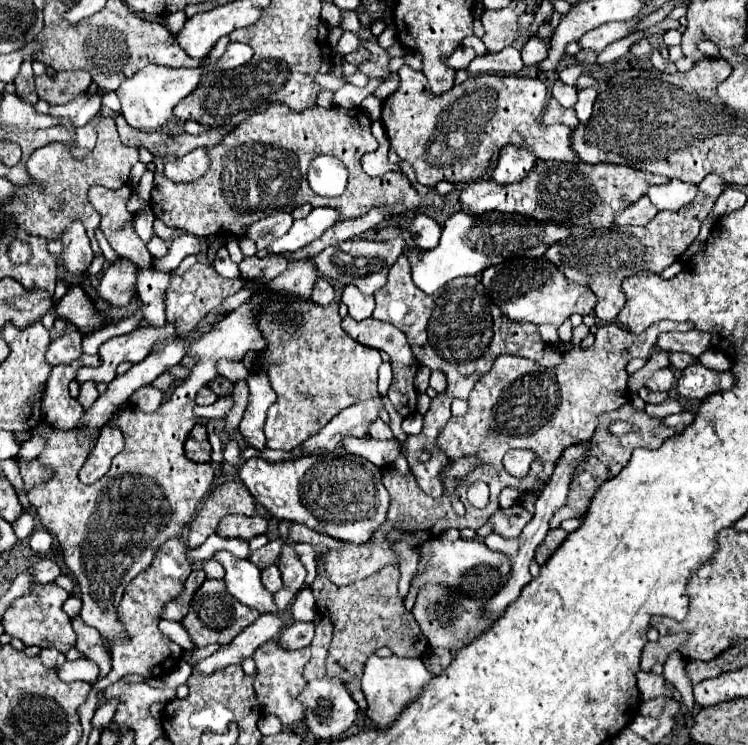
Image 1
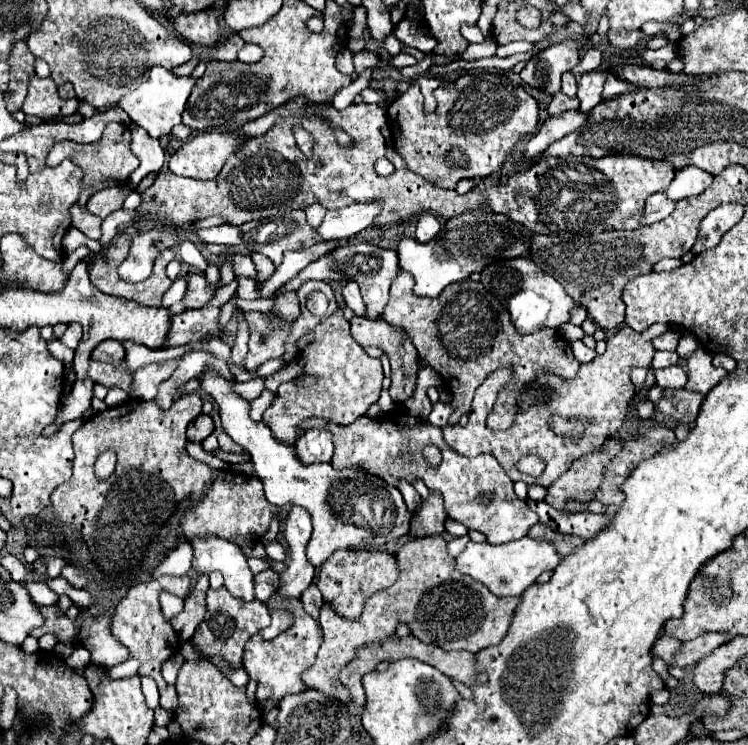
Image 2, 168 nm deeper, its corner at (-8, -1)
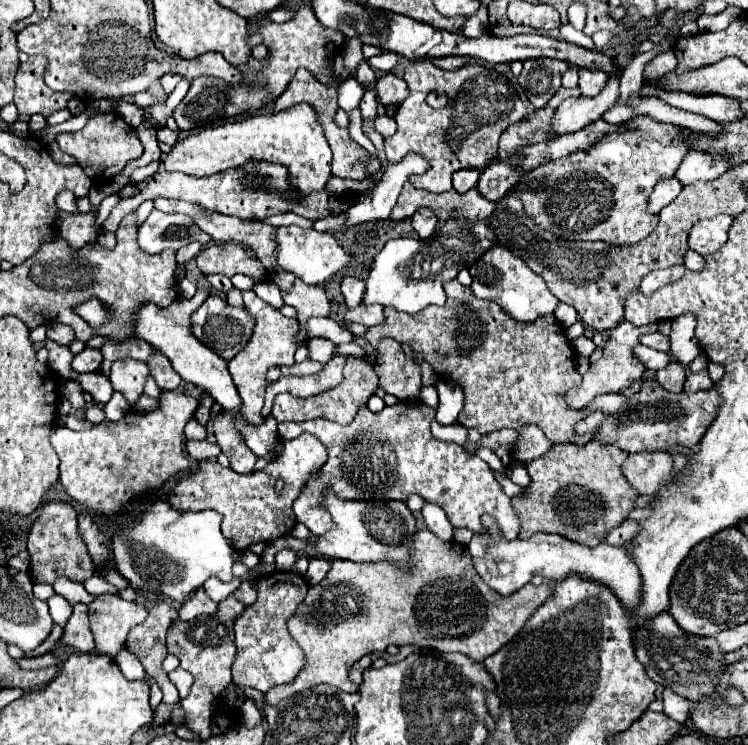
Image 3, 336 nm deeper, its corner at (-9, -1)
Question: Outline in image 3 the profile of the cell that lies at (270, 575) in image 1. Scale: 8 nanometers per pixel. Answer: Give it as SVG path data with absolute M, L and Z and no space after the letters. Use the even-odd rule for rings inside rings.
M242 581L242 585L238 587L238 591L234 591L234 597L238 601L242 601L244 605L252 605L256 601L256 597L258 597L254 583L252 581Z

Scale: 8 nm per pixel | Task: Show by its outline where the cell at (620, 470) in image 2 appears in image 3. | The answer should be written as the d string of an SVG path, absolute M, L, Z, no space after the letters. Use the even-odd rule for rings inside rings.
M668 451L630 453L622 465L622 475L638 495L652 495L672 475L672 455Z

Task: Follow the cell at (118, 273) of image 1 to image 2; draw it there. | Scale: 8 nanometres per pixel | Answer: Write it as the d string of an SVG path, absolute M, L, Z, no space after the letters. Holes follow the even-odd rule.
M155 227L135 235L129 257L119 267L119 277L123 277L129 283L145 281L145 277L151 275L155 257L165 247L175 247L179 243L181 243L181 235L177 235L177 231L169 227Z

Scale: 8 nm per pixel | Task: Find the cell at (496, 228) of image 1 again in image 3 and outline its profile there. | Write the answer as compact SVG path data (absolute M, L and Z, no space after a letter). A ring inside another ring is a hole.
M460 219L446 221L430 239L412 239L412 237L392 239L376 255L370 267L364 303L390 305L398 311L412 315L428 305L444 305L442 283L456 279L460 269L472 267L472 263L476 263L496 243L498 239L488 223L484 221L472 223Z

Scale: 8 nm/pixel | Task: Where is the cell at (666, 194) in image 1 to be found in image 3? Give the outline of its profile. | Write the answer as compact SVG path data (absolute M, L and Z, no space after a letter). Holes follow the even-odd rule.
M688 151L676 171L676 179L686 187L696 181L712 181L728 171L728 157L704 151Z

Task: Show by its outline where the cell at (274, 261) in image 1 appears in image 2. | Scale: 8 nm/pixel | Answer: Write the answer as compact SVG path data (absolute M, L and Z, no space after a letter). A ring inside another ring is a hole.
M237 253L237 255L227 255L225 259L231 261L235 277L255 277L255 265L253 265L251 257Z

